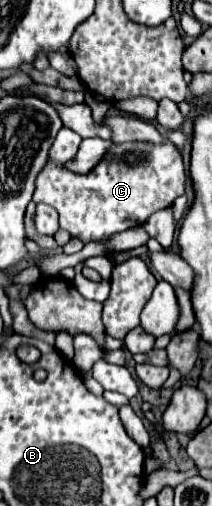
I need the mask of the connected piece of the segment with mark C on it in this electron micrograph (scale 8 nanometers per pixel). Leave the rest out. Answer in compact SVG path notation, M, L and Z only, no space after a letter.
M122 142L122 144L112 144L110 152L104 154L102 162L98 162L94 170L82 176L54 162L48 162L46 168L36 178L34 202L46 202L54 206L60 214L60 228L68 230L74 238L82 240L84 244L106 242L110 236L118 232L142 226L146 218L150 218L150 214L172 206L172 202L184 194L184 184L186 184L186 172L184 172L182 156L172 142L164 142L158 146L150 142Z

